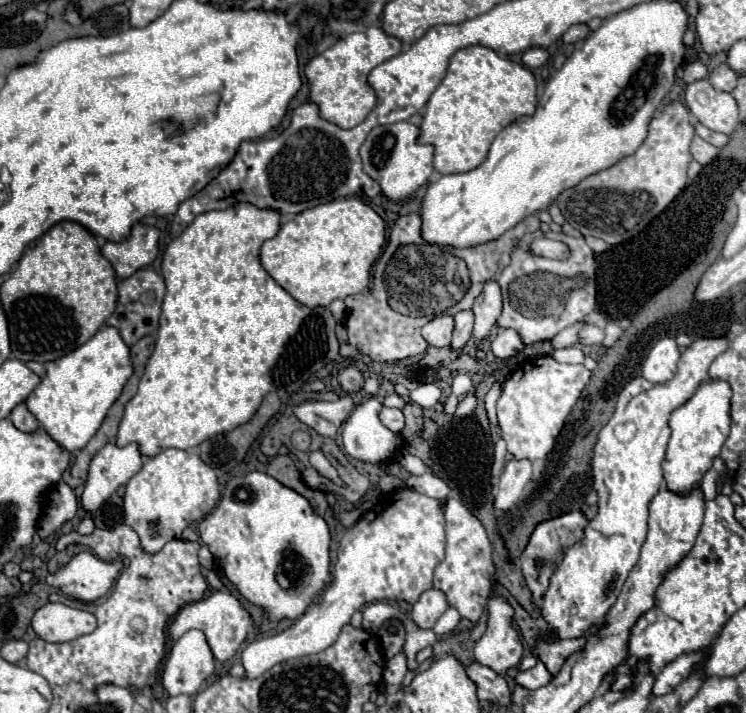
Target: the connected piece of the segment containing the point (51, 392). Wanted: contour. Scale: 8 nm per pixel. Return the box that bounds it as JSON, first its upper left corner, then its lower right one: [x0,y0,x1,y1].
[26,325,132,453]

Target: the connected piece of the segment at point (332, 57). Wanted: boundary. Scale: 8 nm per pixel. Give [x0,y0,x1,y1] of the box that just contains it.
[306,27,402,129]

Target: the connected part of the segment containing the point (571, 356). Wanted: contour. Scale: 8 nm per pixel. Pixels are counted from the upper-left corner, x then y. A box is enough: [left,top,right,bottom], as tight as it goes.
[552,347,584,363]

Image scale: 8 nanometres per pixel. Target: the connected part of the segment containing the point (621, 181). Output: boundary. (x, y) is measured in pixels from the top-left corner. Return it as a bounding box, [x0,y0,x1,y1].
[556,103,694,245]

